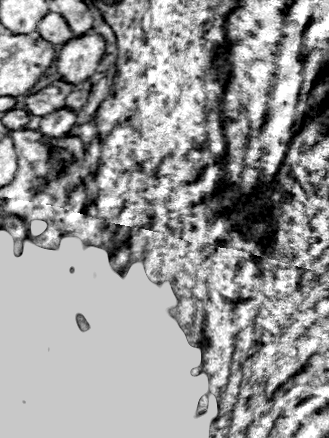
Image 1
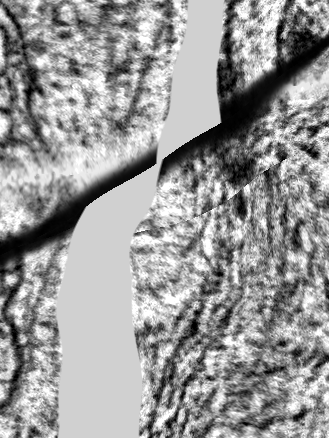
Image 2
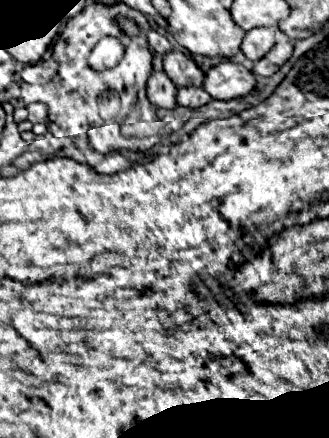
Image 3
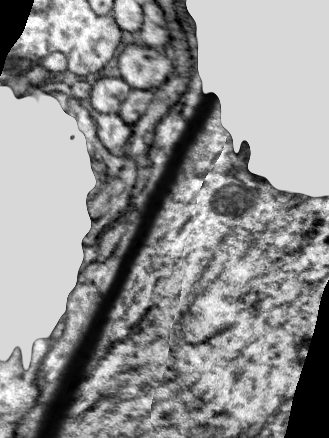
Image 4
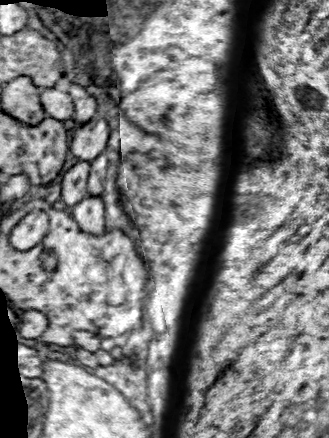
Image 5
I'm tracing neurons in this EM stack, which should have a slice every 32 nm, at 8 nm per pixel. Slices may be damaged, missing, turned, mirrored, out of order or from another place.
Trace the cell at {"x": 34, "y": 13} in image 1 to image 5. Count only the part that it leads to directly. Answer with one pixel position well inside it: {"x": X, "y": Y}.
{"x": 21, "y": 102}

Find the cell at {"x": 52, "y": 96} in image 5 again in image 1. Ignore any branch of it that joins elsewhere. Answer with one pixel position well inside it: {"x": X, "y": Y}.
{"x": 53, "y": 28}

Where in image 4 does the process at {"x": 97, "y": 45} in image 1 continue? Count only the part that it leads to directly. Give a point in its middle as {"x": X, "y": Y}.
{"x": 143, "y": 66}

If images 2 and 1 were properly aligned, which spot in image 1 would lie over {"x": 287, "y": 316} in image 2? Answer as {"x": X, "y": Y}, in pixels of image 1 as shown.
{"x": 280, "y": 365}

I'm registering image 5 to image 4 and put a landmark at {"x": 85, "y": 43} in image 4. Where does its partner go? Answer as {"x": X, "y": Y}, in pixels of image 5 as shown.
{"x": 40, "y": 153}

